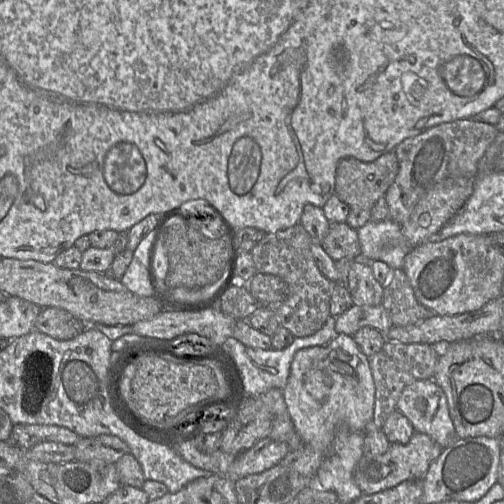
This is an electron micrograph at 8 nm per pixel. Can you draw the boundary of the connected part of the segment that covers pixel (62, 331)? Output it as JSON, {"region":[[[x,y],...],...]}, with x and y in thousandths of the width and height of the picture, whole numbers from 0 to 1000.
{"region":[[[95,609],[81,615],[67,653],[113,675],[141,675],[169,657],[177,645],[131,615]]]}

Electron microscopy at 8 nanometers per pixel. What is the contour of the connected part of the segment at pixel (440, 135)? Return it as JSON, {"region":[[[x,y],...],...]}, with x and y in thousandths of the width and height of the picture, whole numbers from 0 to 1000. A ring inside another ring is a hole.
{"region":[[[911,236],[861,250],[790,286],[782,304],[792,339],[764,385],[772,413],[770,435],[796,448],[812,435],[833,393],[859,367],[885,353],[946,353],[950,321],[986,266],[988,258],[980,248]]]}

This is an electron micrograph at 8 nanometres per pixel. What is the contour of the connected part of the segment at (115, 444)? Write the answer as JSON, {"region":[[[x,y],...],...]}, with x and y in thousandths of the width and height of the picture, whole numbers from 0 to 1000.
{"region":[[[194,863],[177,869],[161,869],[149,887],[149,911],[153,915],[200,913],[228,919],[250,899],[256,899],[254,883],[224,863]]]}

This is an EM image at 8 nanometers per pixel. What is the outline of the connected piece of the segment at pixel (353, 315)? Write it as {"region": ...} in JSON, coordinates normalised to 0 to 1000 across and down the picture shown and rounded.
{"region":[[[702,603],[665,631],[665,657],[671,663],[700,667],[712,653],[726,647],[740,649],[758,663],[766,663],[780,649],[758,603],[750,607]]]}

